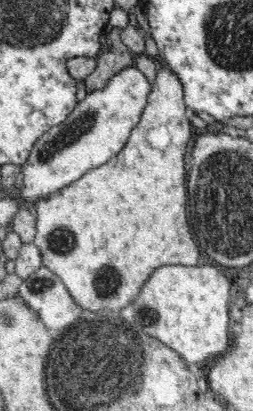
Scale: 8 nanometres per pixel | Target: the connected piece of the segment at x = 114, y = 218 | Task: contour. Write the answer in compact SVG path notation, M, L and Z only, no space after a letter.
M159 65L143 109L144 114L131 128L123 147L110 160L88 169L78 179L58 189L56 194L42 196L32 206L36 219L33 242L41 254L42 265L61 279L85 315L86 310L126 310L138 298L139 288L146 284L155 268L201 263L191 226L189 221L186 222L184 206L187 204L187 176L183 155L193 135L192 124L188 120L189 111L183 99L181 82L166 66Z

